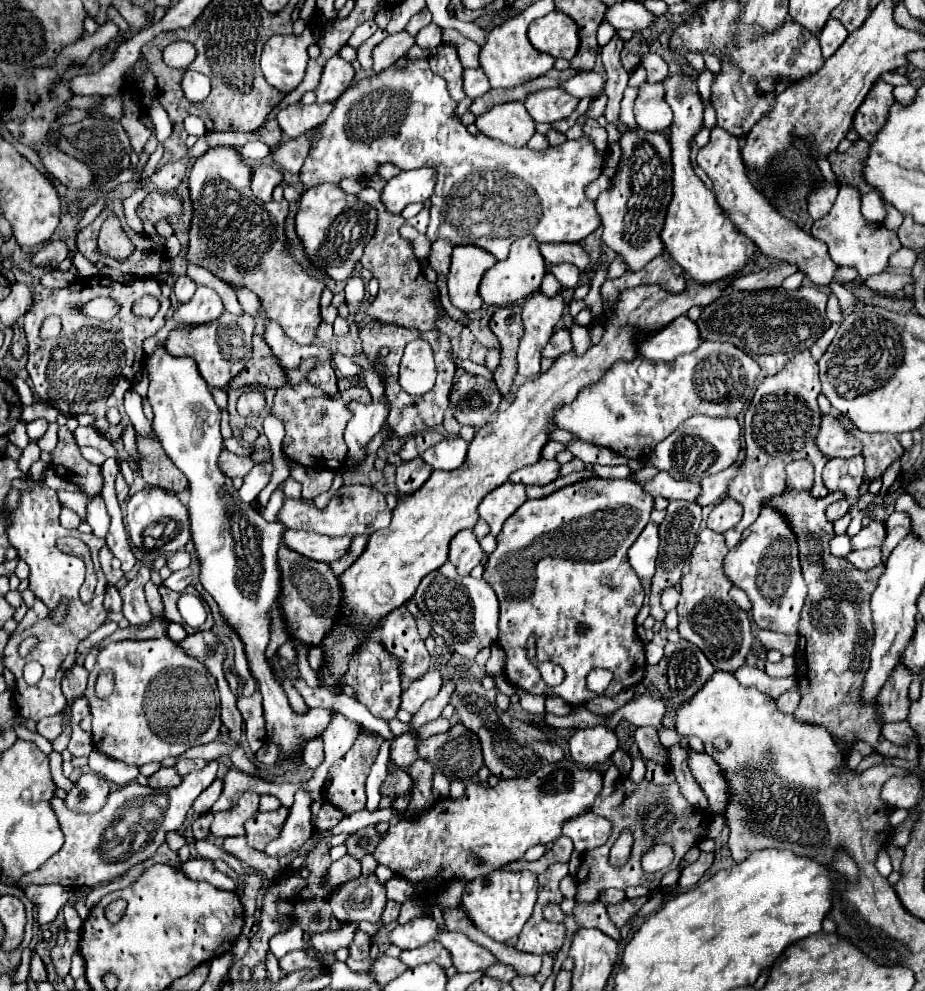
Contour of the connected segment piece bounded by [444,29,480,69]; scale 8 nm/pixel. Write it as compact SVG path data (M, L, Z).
M448 29L444 31L444 41L456 41L458 43L458 55L460 55L460 63L464 69L480 69L480 61L478 61L478 53L480 53L480 47L476 43L472 43L470 39L466 39L462 33L454 31L454 29Z

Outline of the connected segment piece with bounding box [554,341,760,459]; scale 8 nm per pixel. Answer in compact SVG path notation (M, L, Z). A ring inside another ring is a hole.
M702 341L694 353L680 355L670 363L650 361L644 357L636 357L634 361L622 359L616 361L600 381L586 385L572 403L560 407L560 411L556 411L554 423L564 431L574 433L582 441L608 447L628 459L646 459L660 441L672 435L678 425L692 415L702 413L708 417L738 417L744 405L752 401L758 375L760 365L752 357L744 355L744 351L740 351L738 347L722 341Z

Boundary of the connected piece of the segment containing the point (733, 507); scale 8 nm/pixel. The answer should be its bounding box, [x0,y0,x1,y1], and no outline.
[706,497,742,533]

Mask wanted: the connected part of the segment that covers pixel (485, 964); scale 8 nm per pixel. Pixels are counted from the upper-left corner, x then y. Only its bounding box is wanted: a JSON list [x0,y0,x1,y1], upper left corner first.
[436,931,498,971]

